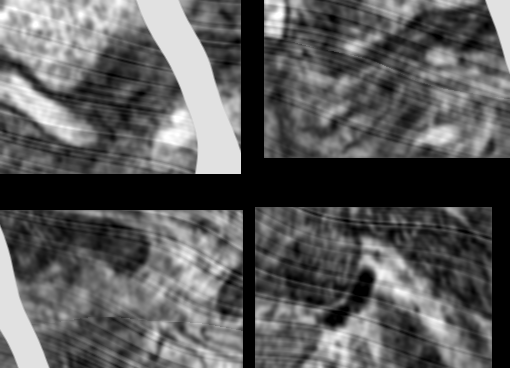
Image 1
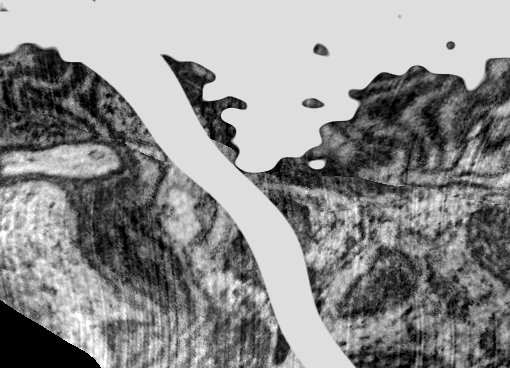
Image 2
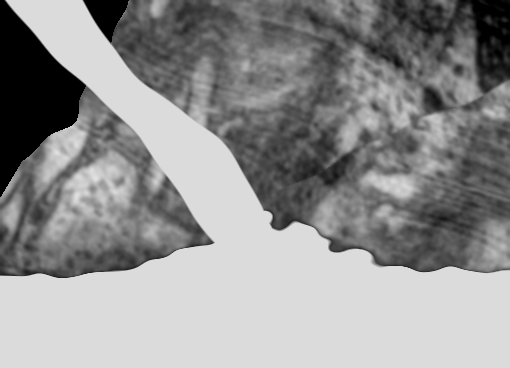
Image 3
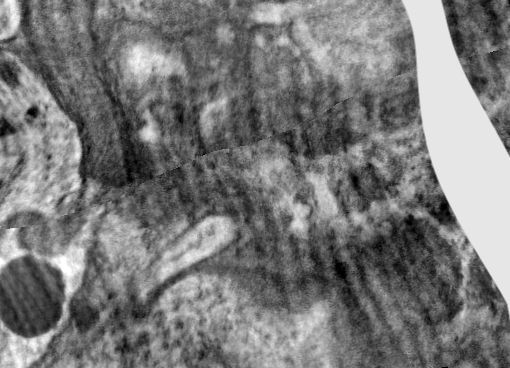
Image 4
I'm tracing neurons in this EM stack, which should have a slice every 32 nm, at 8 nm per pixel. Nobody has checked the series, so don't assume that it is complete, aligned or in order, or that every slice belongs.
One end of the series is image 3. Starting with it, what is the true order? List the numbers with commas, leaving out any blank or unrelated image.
3, 4, 2, 1

